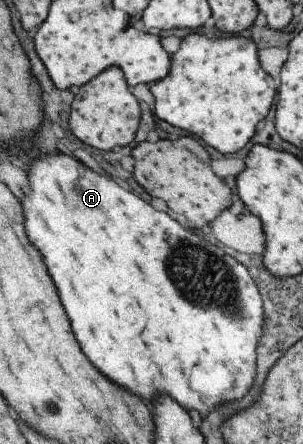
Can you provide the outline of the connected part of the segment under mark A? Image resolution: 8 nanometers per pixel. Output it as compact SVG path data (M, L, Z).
M54 154L42 160L34 160L30 164L30 172L28 172L28 186L30 186L30 194L22 200L22 208L24 208L24 230L28 240L32 242L32 246L36 246L36 250L42 254L44 264L48 268L48 274L58 290L60 296L60 304L68 316L70 328L74 332L74 338L78 340L78 346L82 348L84 356L114 384L118 384L120 388L124 388L130 394L140 396L142 400L154 400L160 394L168 394L170 400L174 400L176 404L180 404L186 412L196 410L200 416L204 412L210 412L214 408L218 408L220 404L232 402L232 400L240 400L246 390L252 386L254 374L256 374L256 366L254 366L254 348L257 348L258 339L263 331L263 304L260 300L256 284L246 271L246 267L224 254L218 248L218 245L212 245L203 238L186 230L168 217L164 212L156 212L154 208L150 208L144 200L136 198L132 192L126 192L124 188L120 188L116 182L112 182L106 176L100 176L96 172L92 172L90 168L84 170L82 164L74 162L72 158L62 154Z

